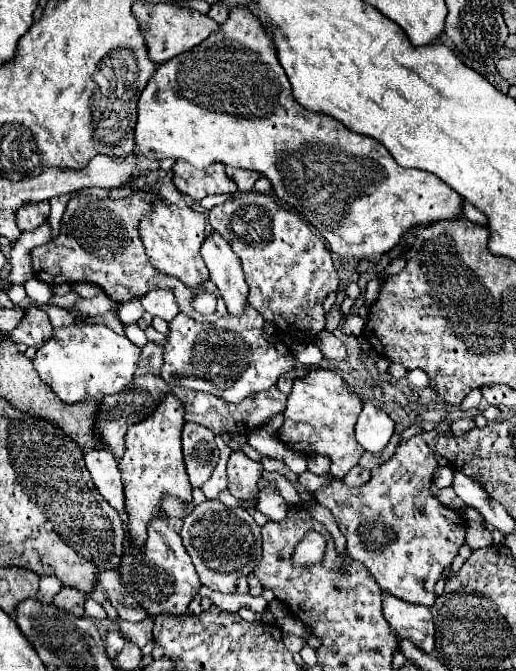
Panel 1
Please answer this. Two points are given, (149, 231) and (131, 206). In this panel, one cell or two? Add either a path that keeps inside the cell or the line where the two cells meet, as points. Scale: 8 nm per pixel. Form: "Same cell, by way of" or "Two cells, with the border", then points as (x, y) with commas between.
Two cells, with the border (110, 197), (143, 196), (151, 205), (151, 211), (141, 218), (139, 224), (140, 237), (142, 238), (150, 263), (158, 271), (177, 279)

